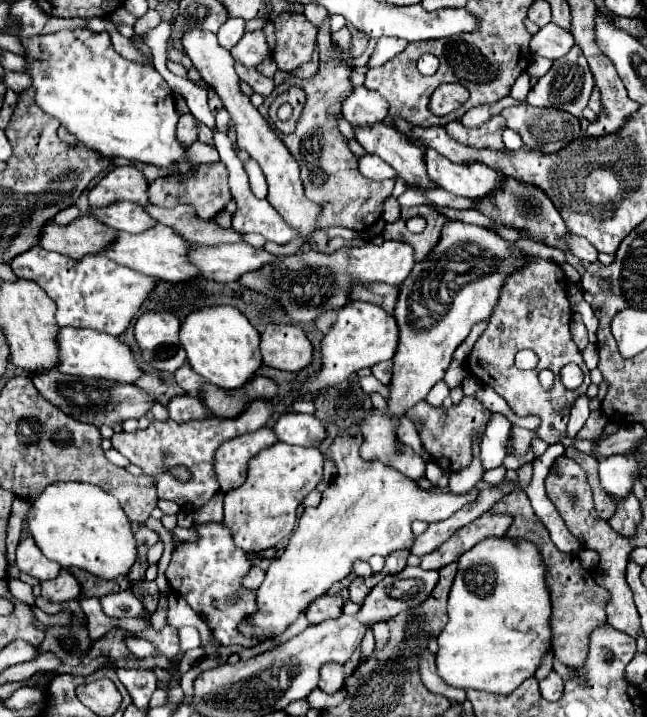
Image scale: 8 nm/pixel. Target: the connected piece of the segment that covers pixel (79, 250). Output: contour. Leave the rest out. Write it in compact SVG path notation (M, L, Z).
M81 216L69 226L59 226L55 220L47 222L39 246L71 258L83 258L87 254L101 254L115 236L117 232L113 228L93 216Z

